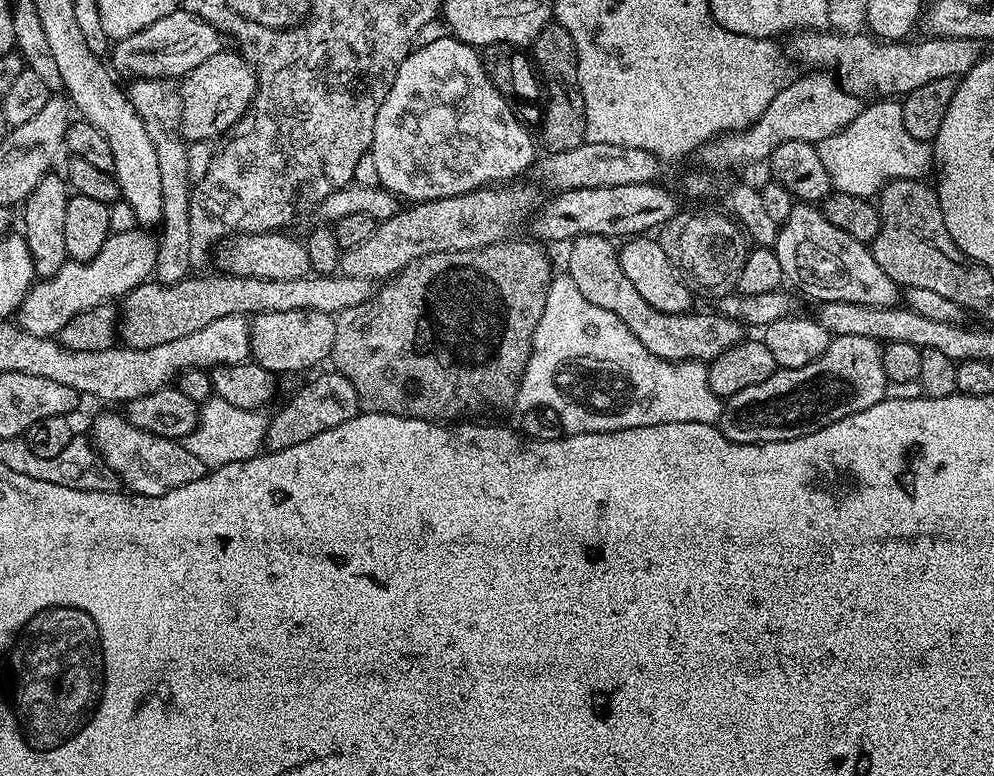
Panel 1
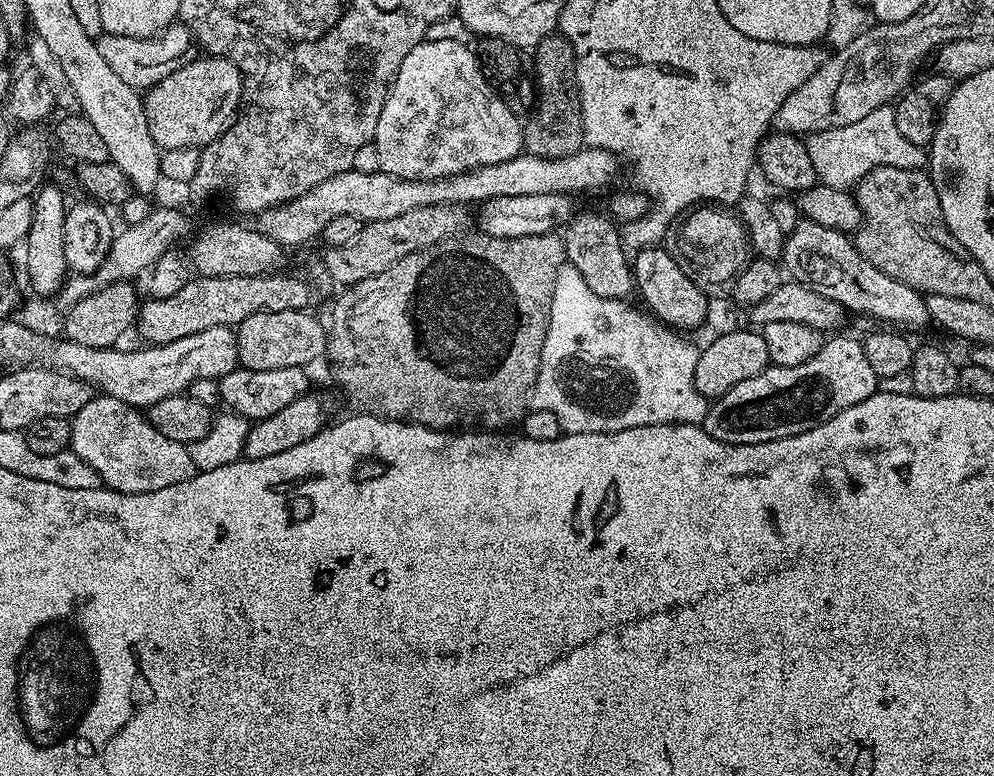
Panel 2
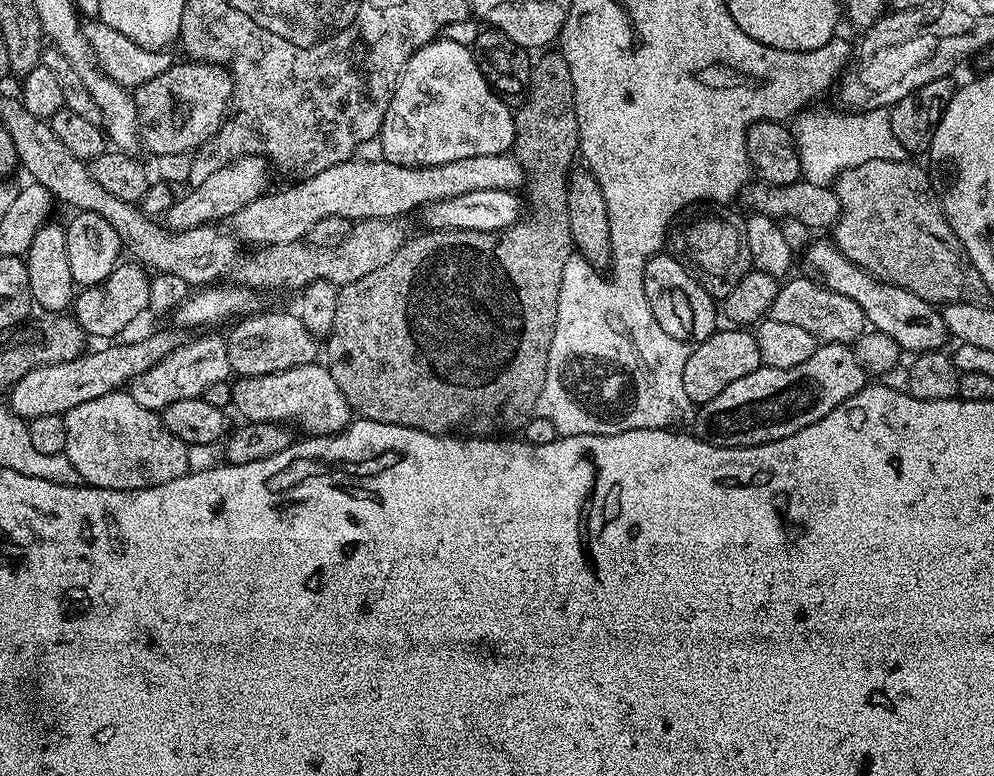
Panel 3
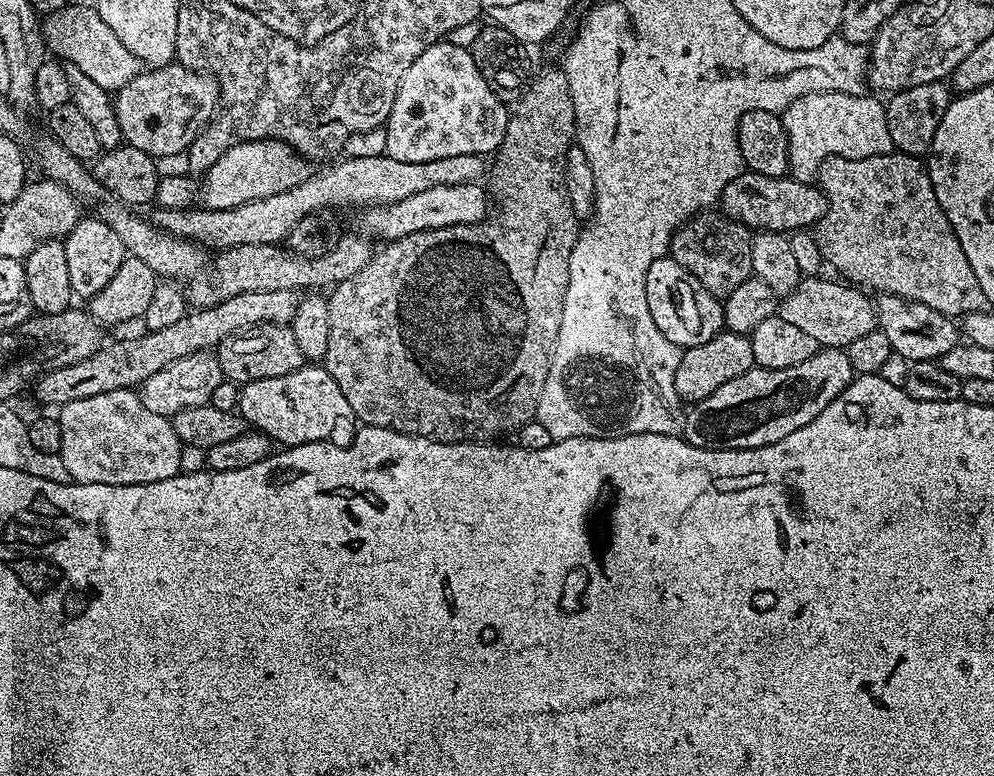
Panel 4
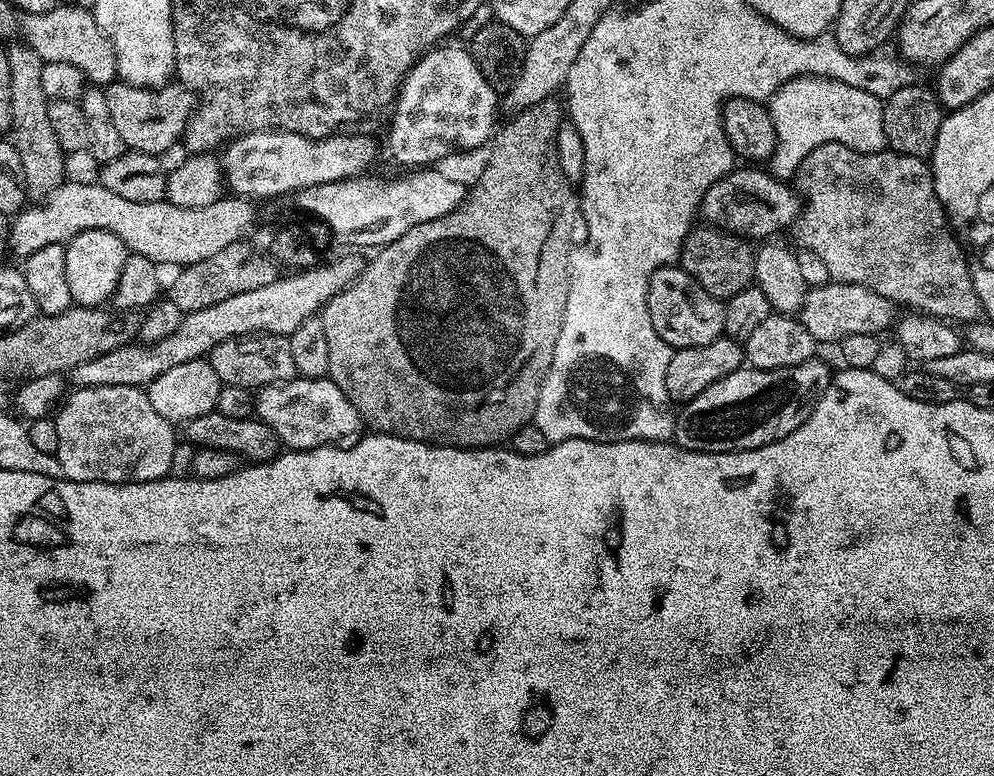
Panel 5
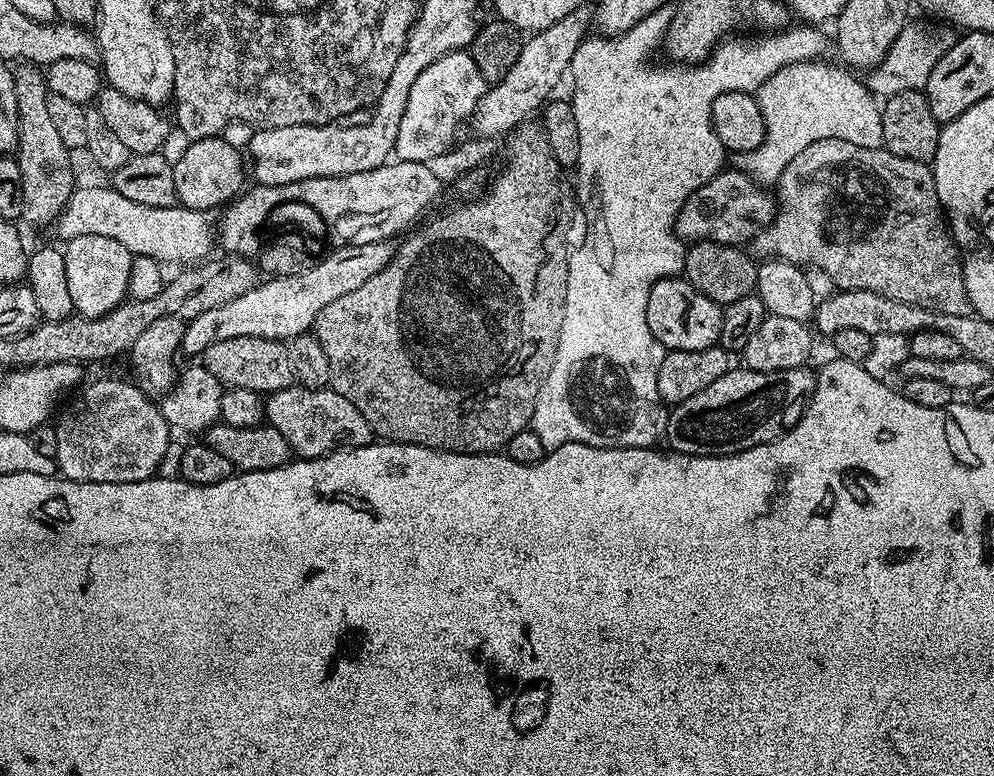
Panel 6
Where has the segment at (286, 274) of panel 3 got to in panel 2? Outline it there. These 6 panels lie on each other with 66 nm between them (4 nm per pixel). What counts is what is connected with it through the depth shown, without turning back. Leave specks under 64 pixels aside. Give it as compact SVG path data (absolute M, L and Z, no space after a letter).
M435 204L418 206L407 214L398 214L398 218L369 220L360 227L354 239L346 242L346 246L328 248L326 254L323 253L326 270L340 286L351 286L366 278L374 278L374 274L382 274L382 270L394 266L398 258L406 258L406 254L414 254L426 246L455 237L467 222L468 212L469 209L462 204Z

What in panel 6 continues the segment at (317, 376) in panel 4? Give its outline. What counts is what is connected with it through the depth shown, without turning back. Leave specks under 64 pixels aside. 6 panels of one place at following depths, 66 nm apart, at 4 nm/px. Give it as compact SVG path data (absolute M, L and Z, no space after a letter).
M293 386L271 393L264 402L267 423L273 424L290 442L293 453L301 460L313 460L319 456L329 456L346 448L361 448L373 443L372 428L358 414L357 408L331 386L320 389L306 389Z

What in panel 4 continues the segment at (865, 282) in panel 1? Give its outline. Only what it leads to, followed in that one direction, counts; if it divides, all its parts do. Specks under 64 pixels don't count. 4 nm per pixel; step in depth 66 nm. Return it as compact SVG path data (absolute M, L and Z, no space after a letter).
M881 295L875 301L878 330L890 338L893 353L909 362L934 360L939 362L954 346L962 343L962 328L953 317L922 306L917 300L903 300L901 296Z

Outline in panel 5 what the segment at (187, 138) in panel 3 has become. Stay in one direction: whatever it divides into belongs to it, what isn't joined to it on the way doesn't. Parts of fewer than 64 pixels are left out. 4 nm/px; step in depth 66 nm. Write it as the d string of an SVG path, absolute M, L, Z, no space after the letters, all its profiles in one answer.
M113 82L104 88L110 118L122 137L125 149L134 152L148 152L159 156L170 150L170 146L181 143L188 119L198 103L195 92L179 82L169 82L160 88L139 88L133 84Z

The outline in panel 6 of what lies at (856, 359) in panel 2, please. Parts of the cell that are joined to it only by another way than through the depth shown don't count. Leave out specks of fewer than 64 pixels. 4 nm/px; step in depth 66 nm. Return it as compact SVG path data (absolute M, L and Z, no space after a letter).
M743 366L722 374L718 382L710 382L706 390L698 390L694 398L675 405L668 414L666 444L673 452L687 456L729 456L754 446L762 446L788 432L802 418L816 389L816 372L811 367L791 368L777 372L755 372Z

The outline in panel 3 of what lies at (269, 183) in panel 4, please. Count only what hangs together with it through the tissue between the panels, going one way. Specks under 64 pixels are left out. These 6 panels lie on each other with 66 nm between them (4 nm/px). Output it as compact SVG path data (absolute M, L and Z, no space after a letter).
M240 156L234 162L222 166L206 178L206 182L189 187L184 197L173 199L170 210L166 210L162 217L162 224L171 232L188 231L194 227L215 225L218 220L227 221L242 206L250 206L265 192L269 191L268 172L270 164L263 156Z

